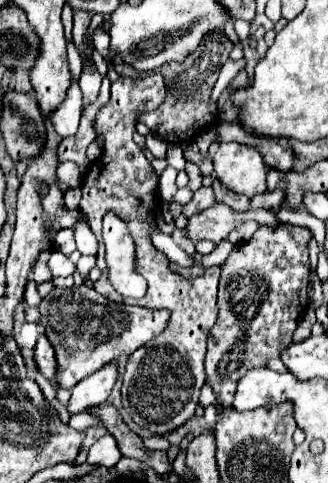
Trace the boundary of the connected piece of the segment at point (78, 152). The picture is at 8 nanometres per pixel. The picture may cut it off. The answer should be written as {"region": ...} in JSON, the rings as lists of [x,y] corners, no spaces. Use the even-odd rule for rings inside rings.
{"region":[[[102,79],[102,87],[100,87],[100,95],[92,105],[88,105],[82,112],[78,133],[74,137],[68,137],[66,141],[62,141],[60,149],[58,149],[58,157],[60,161],[74,161],[82,173],[88,173],[90,161],[86,157],[88,145],[94,141],[96,133],[92,129],[92,121],[95,121],[96,111],[100,107],[105,106],[110,99],[110,79]]]}

